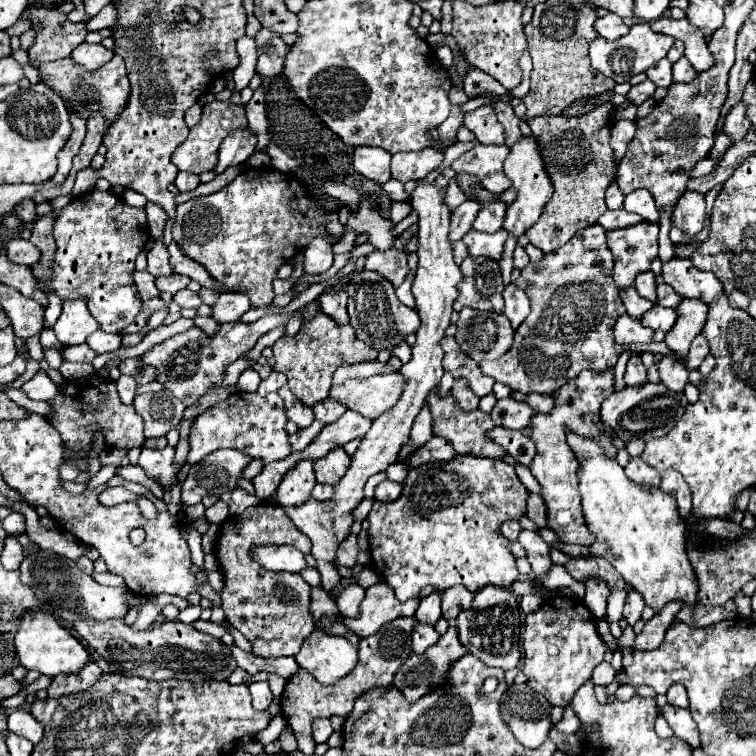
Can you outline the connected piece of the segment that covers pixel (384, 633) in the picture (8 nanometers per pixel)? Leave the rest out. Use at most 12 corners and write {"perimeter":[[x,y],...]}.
{"perimeter":[[409,618],[361,638],[355,670],[323,686],[309,672],[281,694],[299,750],[316,717],[345,718],[363,692],[389,686],[409,652]]}

